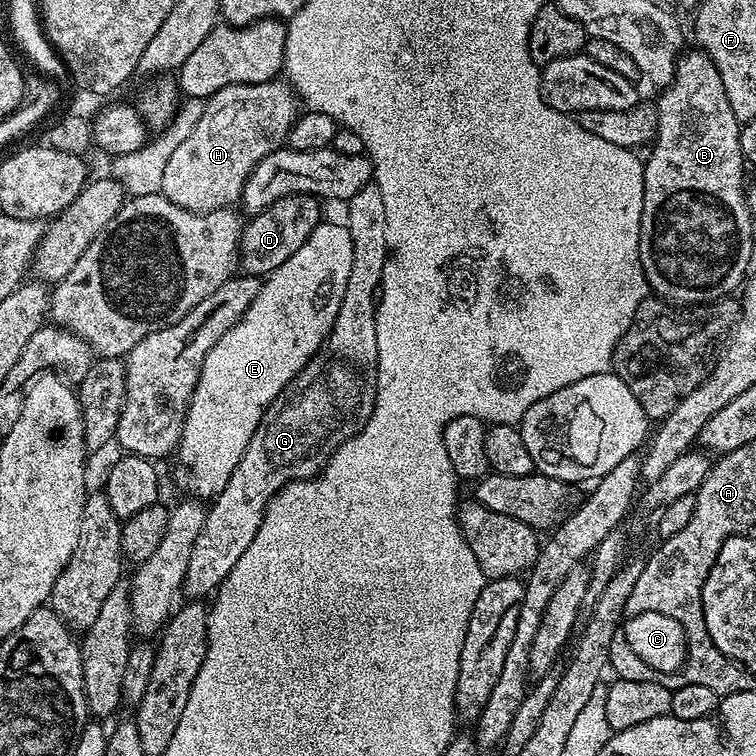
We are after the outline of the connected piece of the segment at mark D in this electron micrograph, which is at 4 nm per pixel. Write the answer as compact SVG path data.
M287 196L278 198L266 210L255 213L252 220L243 225L240 242L238 245L238 268L243 275L259 276L261 278L268 275L269 272L278 270L302 242L310 236L312 231L322 223L320 216L321 201L315 196Z

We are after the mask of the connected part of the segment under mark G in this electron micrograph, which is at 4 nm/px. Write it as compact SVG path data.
M375 182L362 186L362 190L358 190L358 194L354 194L346 201L346 208L348 208L346 227L354 246L354 262L350 266L350 282L346 282L346 294L342 294L342 306L338 306L338 318L334 318L334 326L330 330L330 334L324 339L323 346L316 351L310 363L280 391L278 398L274 398L274 402L262 414L262 422L258 422L258 430L254 430L254 434L250 438L250 446L246 446L246 454L242 454L242 462L238 462L238 466L234 466L234 474L230 474L224 489L207 505L202 534L198 534L198 542L194 542L194 550L190 553L190 560L186 562L186 574L182 583L183 595L188 595L185 597L189 601L200 602L211 597L226 578L226 574L230 574L230 570L234 570L234 562L238 562L238 558L242 558L242 554L246 554L246 546L250 546L250 542L254 542L254 534L258 534L258 526L262 526L264 507L269 504L272 497L277 496L280 489L285 484L291 484L293 480L310 480L319 476L324 470L325 461L336 451L336 447L339 444L345 444L351 436L356 435L372 413L372 407L376 401L376 301L380 291L380 279L384 273L384 264L388 261L386 210L382 207L382 194Z

